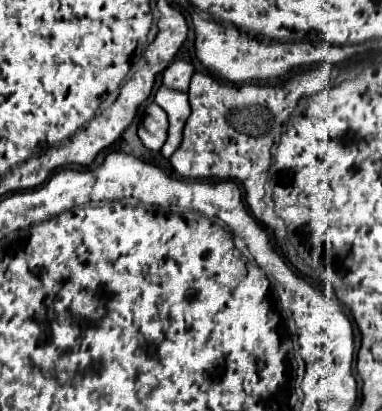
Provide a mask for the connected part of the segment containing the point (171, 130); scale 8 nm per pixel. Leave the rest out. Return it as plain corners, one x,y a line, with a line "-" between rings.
160,86
154,102
168,114
168,138
164,142
164,146
160,148
160,154
164,158
170,158
172,152
178,148
180,140
182,140
182,128
190,116
190,104
188,104
188,94
186,92
178,92
178,90
170,90

